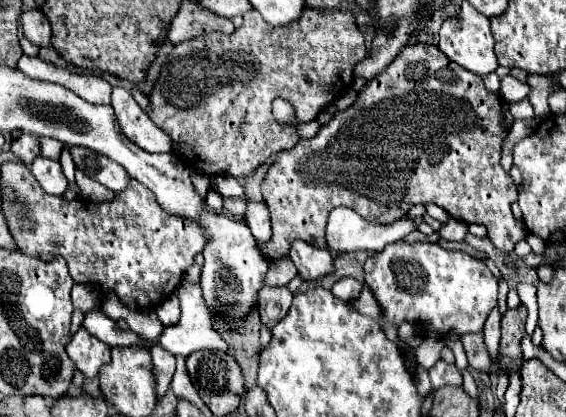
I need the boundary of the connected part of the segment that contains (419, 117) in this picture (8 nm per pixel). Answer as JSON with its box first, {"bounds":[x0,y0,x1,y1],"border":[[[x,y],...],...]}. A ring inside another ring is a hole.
{"bounds":[257,46,527,260],"border":[[[405,46],[381,74],[359,92],[351,108],[335,112],[315,138],[301,138],[291,150],[279,152],[269,164],[261,192],[271,212],[273,234],[269,242],[257,242],[257,248],[267,260],[289,256],[291,244],[297,238],[315,248],[325,248],[325,224],[335,206],[347,206],[369,222],[391,224],[403,218],[403,204],[433,202],[459,222],[485,224],[489,240],[509,254],[513,246],[525,238],[527,228],[511,212],[511,204],[517,200],[517,186],[499,164],[503,140],[501,98],[487,92],[481,76],[447,60],[437,46]]]}

